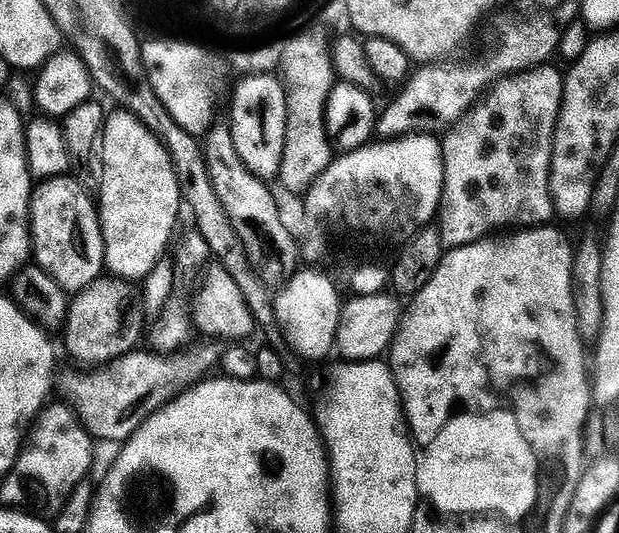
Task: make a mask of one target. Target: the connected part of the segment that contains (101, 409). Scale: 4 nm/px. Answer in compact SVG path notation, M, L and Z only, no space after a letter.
M205 343L209 345L201 345L198 349L193 349L190 353L181 353L185 351L177 351L172 355L158 355L153 353L141 353L142 351L134 351L126 355L126 357L120 357L114 361L108 361L103 365L99 365L90 368L87 372L90 373L65 373L60 374L59 377L59 393L63 396L64 404L68 405L72 409L73 414L77 416L78 421L81 422L81 426L89 432L89 436L101 441L117 441L116 443L124 443L133 436L133 432L138 427L138 422L125 421L125 416L132 411L136 405L141 405L148 399L152 393L157 393L158 406L168 405L174 397L181 396L182 393L187 392L193 388L194 385L200 385L202 381L206 380L210 376L209 373L212 369L218 368L221 359L221 349L216 344Z

